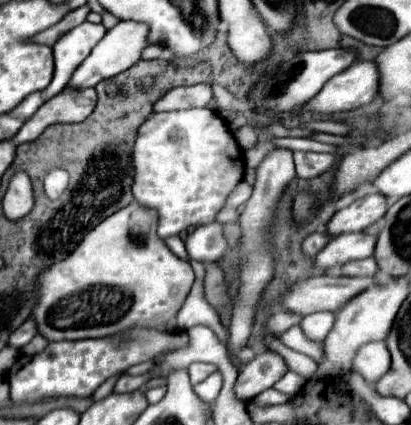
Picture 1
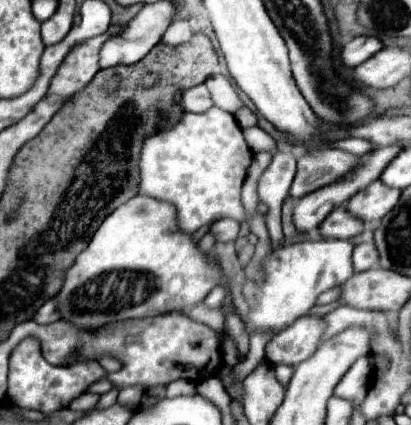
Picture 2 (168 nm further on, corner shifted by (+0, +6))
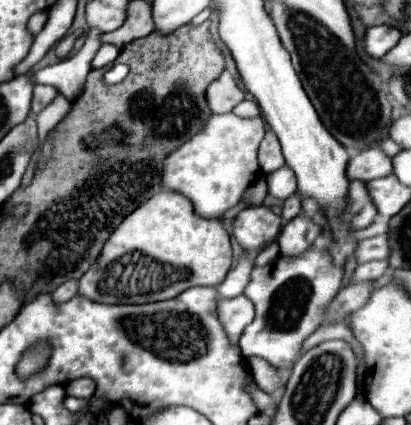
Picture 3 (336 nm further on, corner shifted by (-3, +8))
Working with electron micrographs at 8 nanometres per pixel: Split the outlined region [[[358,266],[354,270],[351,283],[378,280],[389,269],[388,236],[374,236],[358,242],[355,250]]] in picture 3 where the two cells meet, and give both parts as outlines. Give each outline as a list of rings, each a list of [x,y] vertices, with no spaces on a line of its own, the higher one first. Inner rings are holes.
[[[374,236],[358,242],[355,258],[359,264],[364,262],[388,260],[388,236]]]
[[[389,260],[364,262],[364,264],[358,263],[352,275],[351,283],[368,280],[375,281],[387,272],[390,272]]]

